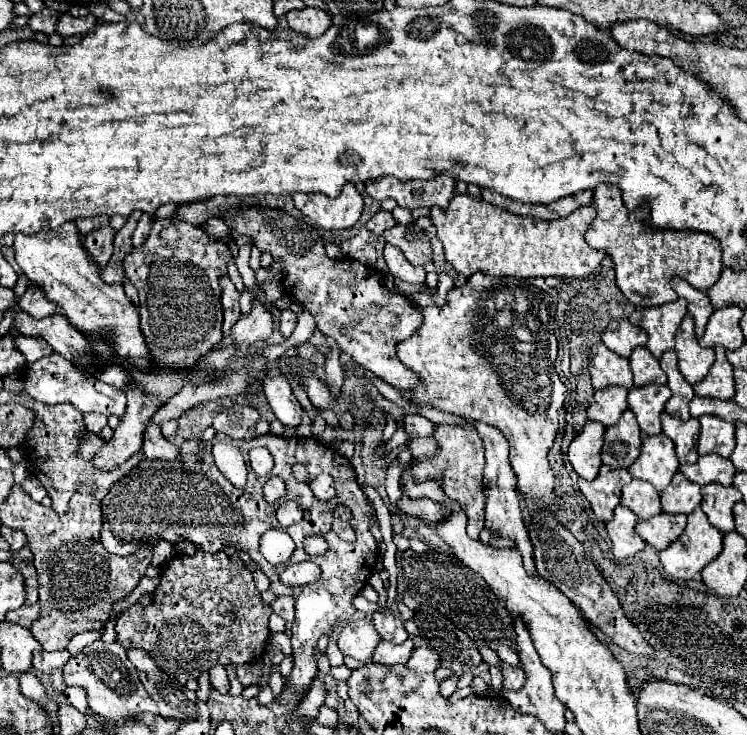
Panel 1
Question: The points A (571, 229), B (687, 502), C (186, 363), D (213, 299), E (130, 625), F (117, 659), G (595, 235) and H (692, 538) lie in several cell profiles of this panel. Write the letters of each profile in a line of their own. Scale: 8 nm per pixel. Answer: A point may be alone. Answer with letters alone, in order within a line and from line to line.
A
B
C D
E
F
G
H

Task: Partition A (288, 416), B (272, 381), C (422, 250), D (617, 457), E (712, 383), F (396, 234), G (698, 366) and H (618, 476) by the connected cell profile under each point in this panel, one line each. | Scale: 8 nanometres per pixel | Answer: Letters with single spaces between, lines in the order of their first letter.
A B
C F
D
E
G
H

